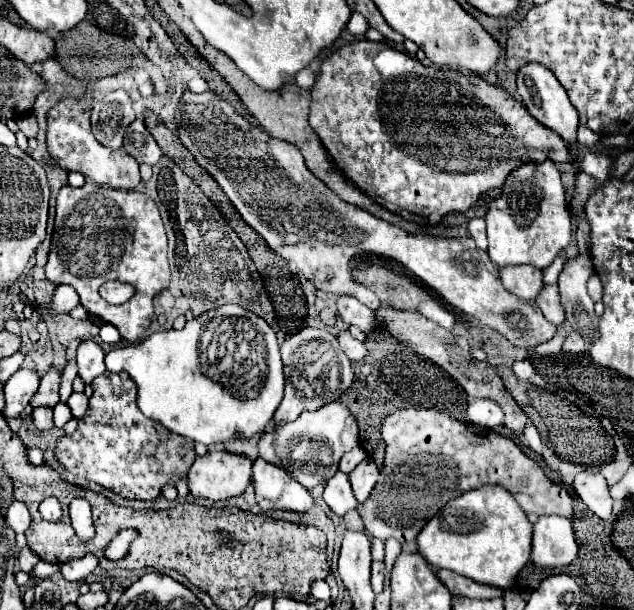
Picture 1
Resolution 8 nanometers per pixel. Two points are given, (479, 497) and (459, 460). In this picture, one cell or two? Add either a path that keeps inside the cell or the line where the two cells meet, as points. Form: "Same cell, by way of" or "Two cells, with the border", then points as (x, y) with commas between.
Two cells, with the border (418, 548), (418, 534), (446, 504), (461, 496), (465, 491), (482, 487), (484, 484), (502, 485), (518, 501), (518, 504), (527, 514)

